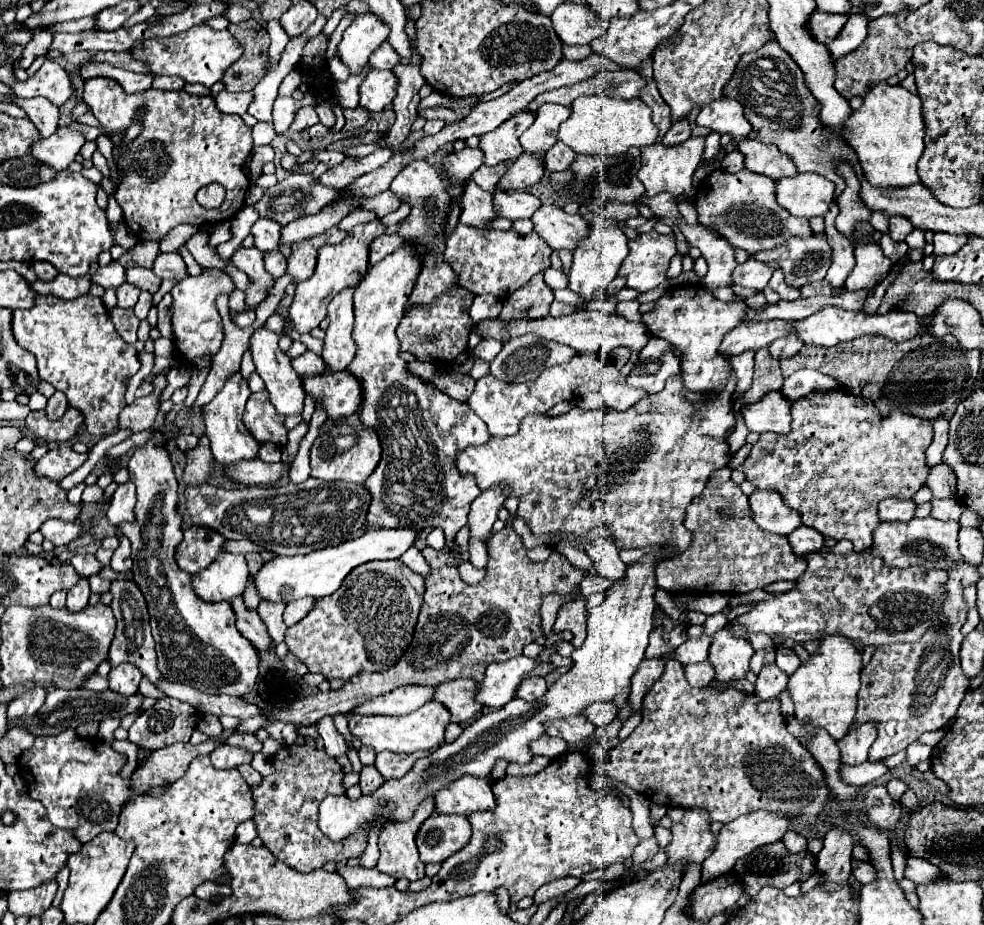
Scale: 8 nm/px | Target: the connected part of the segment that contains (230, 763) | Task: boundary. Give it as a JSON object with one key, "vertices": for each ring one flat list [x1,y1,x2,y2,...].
{"vertices":[[216,746,216,750,212,750,212,766,222,770,222,768,236,768,238,764,250,762,252,760,252,752,248,752,246,748,238,748,238,746]]}

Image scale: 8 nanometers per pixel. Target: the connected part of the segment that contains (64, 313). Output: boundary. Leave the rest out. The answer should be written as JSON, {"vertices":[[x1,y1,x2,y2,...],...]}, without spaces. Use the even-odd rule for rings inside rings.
{"vertices":[[38,294,32,310,12,314,14,340,34,354,40,378,62,390,68,404,84,412,86,430,96,436,118,428,118,414,126,406,122,380,140,368,136,348,122,340,108,314,102,298,90,294,74,300]]}

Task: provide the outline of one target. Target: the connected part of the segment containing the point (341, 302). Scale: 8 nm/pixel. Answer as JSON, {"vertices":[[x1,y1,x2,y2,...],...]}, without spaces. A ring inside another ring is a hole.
{"vertices":[[356,288,342,290,328,304,330,326,326,330,322,358,328,362,332,372,344,370,356,354,356,344,354,344,354,338,352,338,352,328,354,328,352,298,354,298,354,290]]}

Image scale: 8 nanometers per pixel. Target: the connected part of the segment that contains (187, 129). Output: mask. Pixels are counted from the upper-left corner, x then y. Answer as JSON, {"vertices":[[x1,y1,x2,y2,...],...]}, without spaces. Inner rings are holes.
{"vertices":[[90,78,84,82,84,102,88,104,90,112,100,122,100,128,110,136,116,150,120,150,118,168,122,174,122,180,116,188,116,200,124,212,124,224,138,240,156,240,160,242,174,226,178,224,214,224,230,220,236,212,244,208,246,190,250,186,250,180,244,172,244,162,252,150,252,128,244,124,244,120,238,114,224,114,216,108,214,98,210,96,192,96,184,90,180,92,166,92,166,90,146,90,140,94,124,94,122,86,116,84,112,78],[138,108,146,110,144,118,144,132,140,132,132,142,124,146,124,136,128,128,134,122,134,116],[218,182,226,188,226,200,216,210,206,210,196,202,196,192,210,184]]}

